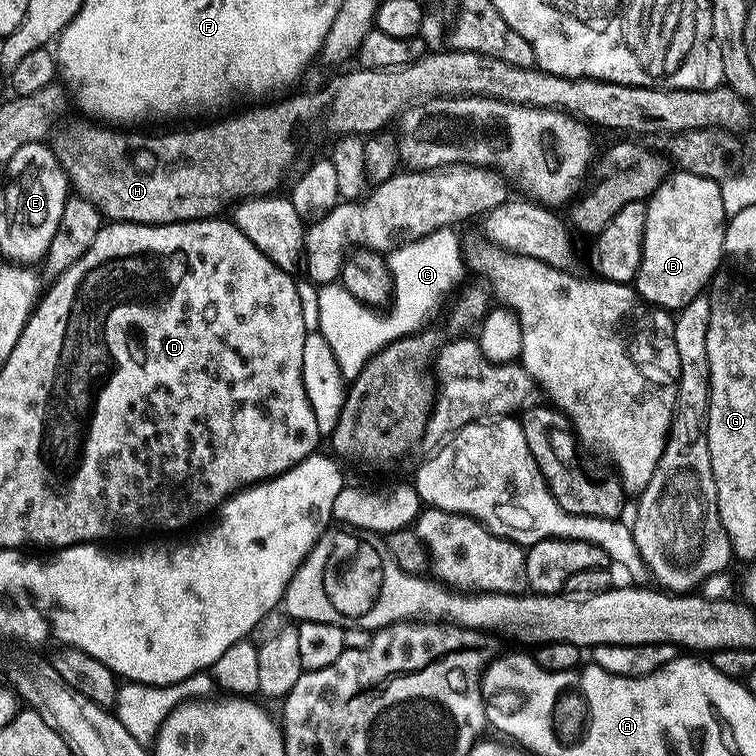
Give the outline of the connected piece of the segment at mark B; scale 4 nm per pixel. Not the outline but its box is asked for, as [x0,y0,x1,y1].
[634,170,726,310]

